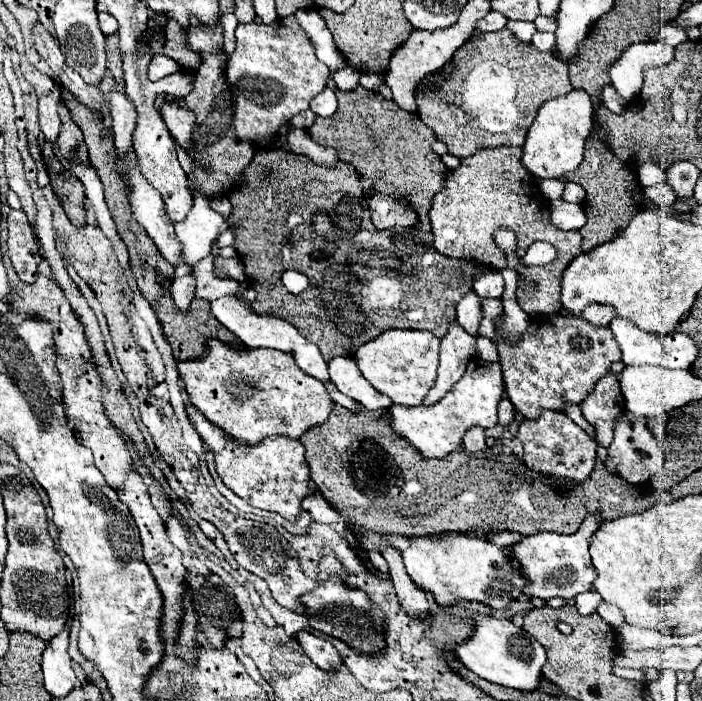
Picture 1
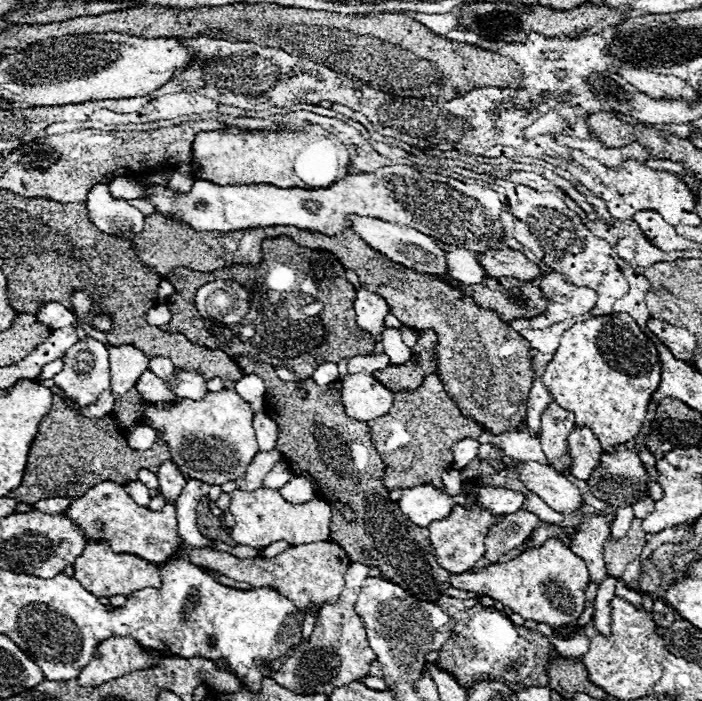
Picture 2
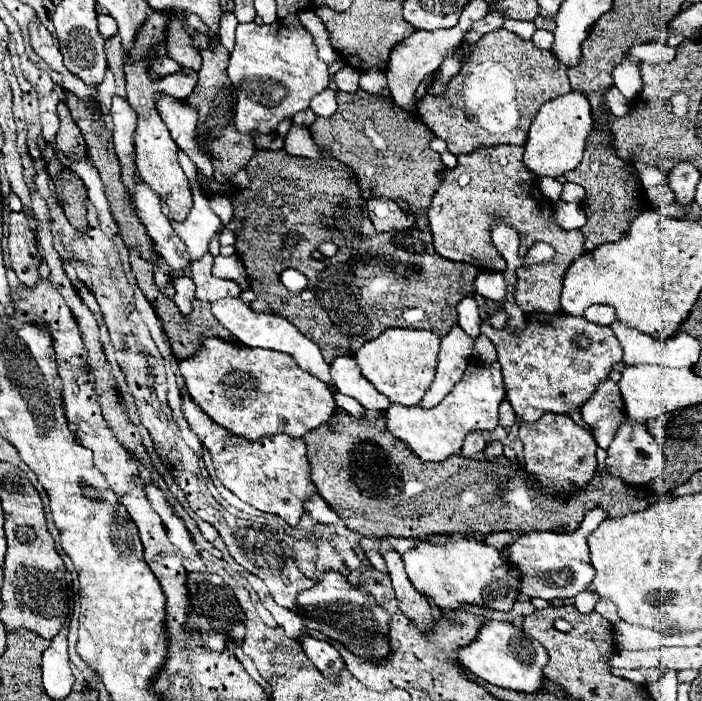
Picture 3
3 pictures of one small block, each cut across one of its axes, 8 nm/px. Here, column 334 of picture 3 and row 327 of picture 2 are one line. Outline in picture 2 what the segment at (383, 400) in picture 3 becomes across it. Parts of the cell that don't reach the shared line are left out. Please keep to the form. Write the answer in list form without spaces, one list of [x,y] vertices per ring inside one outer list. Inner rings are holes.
[[[356,288],[354,310],[356,310],[358,328],[368,332],[376,342],[380,342],[382,340],[382,332],[386,330],[384,318],[390,312],[388,302],[384,298],[380,298],[378,294],[370,294],[364,288]]]

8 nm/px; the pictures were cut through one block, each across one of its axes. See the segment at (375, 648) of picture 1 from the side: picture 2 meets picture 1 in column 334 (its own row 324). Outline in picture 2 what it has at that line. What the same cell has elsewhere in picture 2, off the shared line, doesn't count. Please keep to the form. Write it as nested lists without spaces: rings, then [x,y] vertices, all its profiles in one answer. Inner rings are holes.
[[[630,314],[598,316],[574,324],[570,330],[564,332],[560,346],[554,354],[554,360],[548,364],[544,372],[544,386],[548,388],[550,398],[560,408],[576,414],[576,426],[592,428],[604,452],[612,452],[616,450],[616,444],[632,442],[638,436],[648,412],[650,398],[658,390],[660,380],[662,380],[662,364],[658,350]]]

